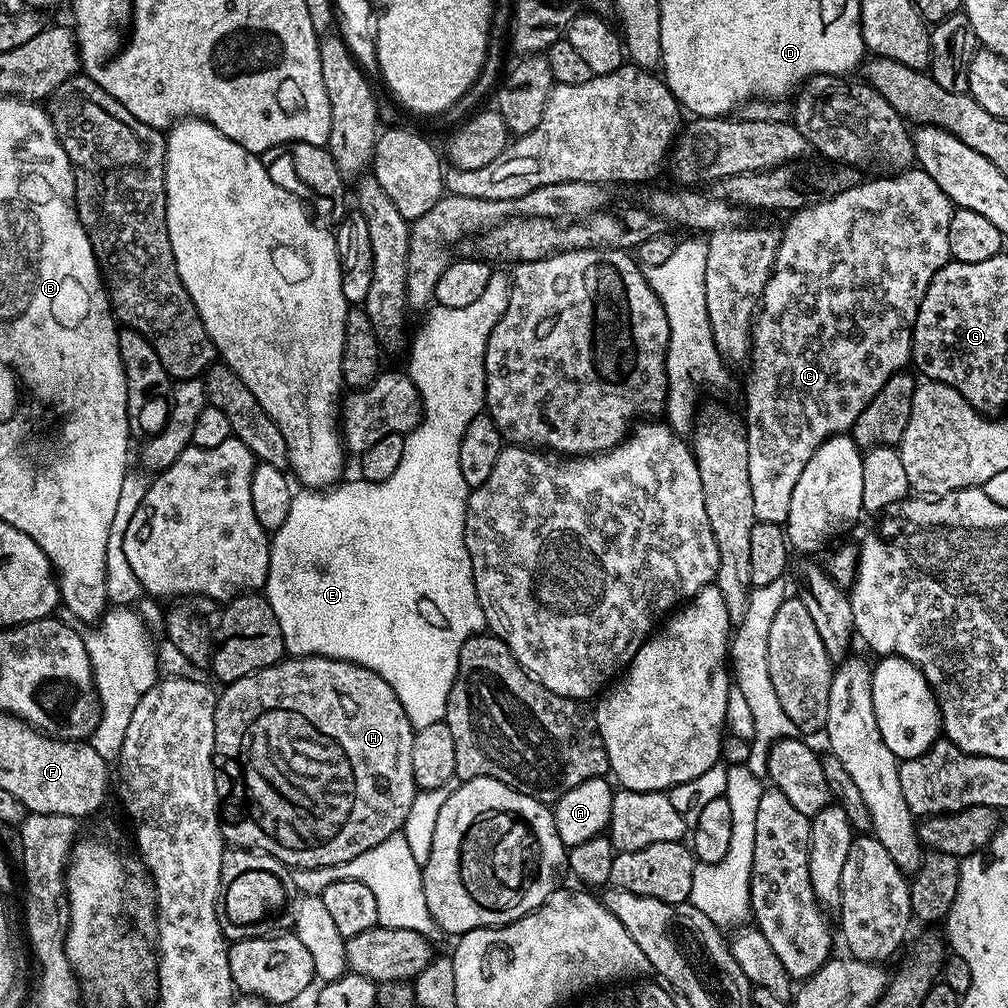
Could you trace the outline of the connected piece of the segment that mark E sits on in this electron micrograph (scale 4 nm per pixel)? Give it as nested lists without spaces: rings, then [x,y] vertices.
[[[496,270],[486,290],[471,306],[427,309],[424,325],[412,340],[412,357],[406,365],[424,403],[424,418],[414,434],[404,436],[398,470],[386,482],[353,478],[327,490],[297,491],[286,522],[270,536],[270,599],[278,626],[282,626],[285,653],[325,656],[372,670],[390,684],[416,730],[443,721],[448,695],[460,668],[462,646],[466,638],[483,633],[486,628],[464,541],[470,489],[466,478],[462,478],[462,466],[458,466],[458,450],[465,427],[486,408],[486,342],[506,310],[509,287],[509,277]]]

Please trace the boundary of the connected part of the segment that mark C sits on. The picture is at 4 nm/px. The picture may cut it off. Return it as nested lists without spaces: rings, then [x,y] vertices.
[[[913,166],[907,170],[897,171],[892,176],[880,176],[877,180],[865,179],[850,190],[842,190],[836,196],[817,199],[815,202],[791,213],[787,217],[788,225],[778,236],[776,261],[772,267],[772,277],[766,282],[764,295],[760,297],[760,306],[752,325],[752,351],[750,365],[752,373],[748,376],[748,389],[744,400],[748,403],[746,427],[748,430],[748,453],[750,454],[750,490],[757,494],[764,492],[781,492],[785,497],[794,494],[798,474],[806,470],[806,462],[822,446],[824,440],[832,436],[847,433],[853,422],[866,410],[866,406],[886,386],[888,379],[895,372],[905,371],[912,358],[912,327],[920,309],[922,298],[938,270],[949,263],[948,235],[950,218],[954,211],[952,199],[945,194],[942,186],[930,178],[924,169]]]

